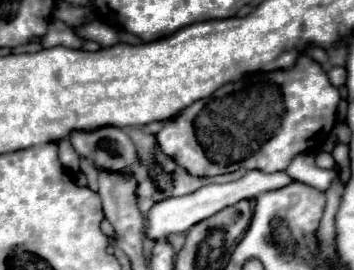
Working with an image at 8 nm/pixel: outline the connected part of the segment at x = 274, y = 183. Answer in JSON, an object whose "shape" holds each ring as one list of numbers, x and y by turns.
{"shape":[[248,171,242,179,238,181,232,181,232,183,224,183,224,185,206,185,190,195,184,195,184,197,170,197,170,199,164,199,160,203,156,203,150,213,148,213,148,227,146,227,146,237,154,239,154,241,160,241,160,239,166,239,170,233,182,233,182,231,188,231,192,225,196,225,198,221,218,213,220,209,224,209,226,205,234,205,242,199,254,199,258,197,260,193,264,191,272,191,272,189,280,189,284,185,288,185,292,179,284,173,284,171,278,171,278,173,264,173,264,171]]}

